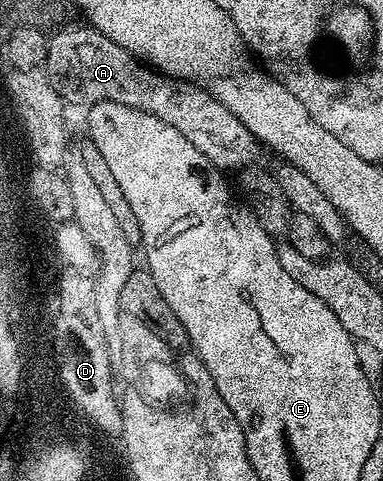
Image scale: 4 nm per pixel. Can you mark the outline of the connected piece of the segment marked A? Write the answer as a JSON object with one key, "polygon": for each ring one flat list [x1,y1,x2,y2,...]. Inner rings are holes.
{"polygon":[[88,24,69,25,52,34,47,47,47,75,51,87,61,96,62,102,88,107,110,101,147,111,171,123,179,135,194,144,216,169,240,171,252,166,257,157,259,142,253,137,219,99,207,95,190,81,180,81,166,73,159,73,143,61,132,57,119,43,111,43,107,35]]}

